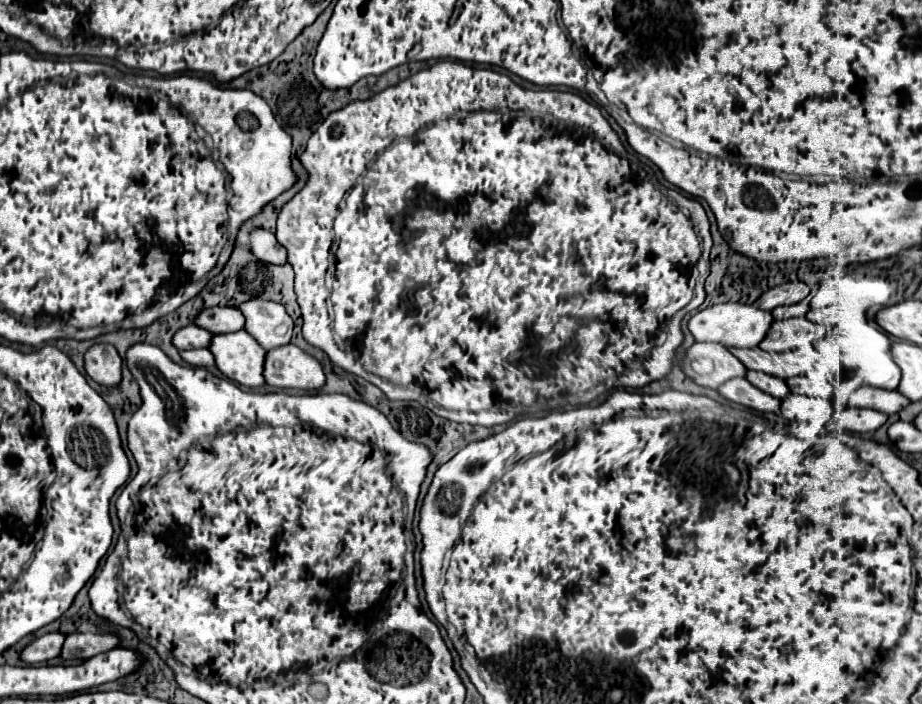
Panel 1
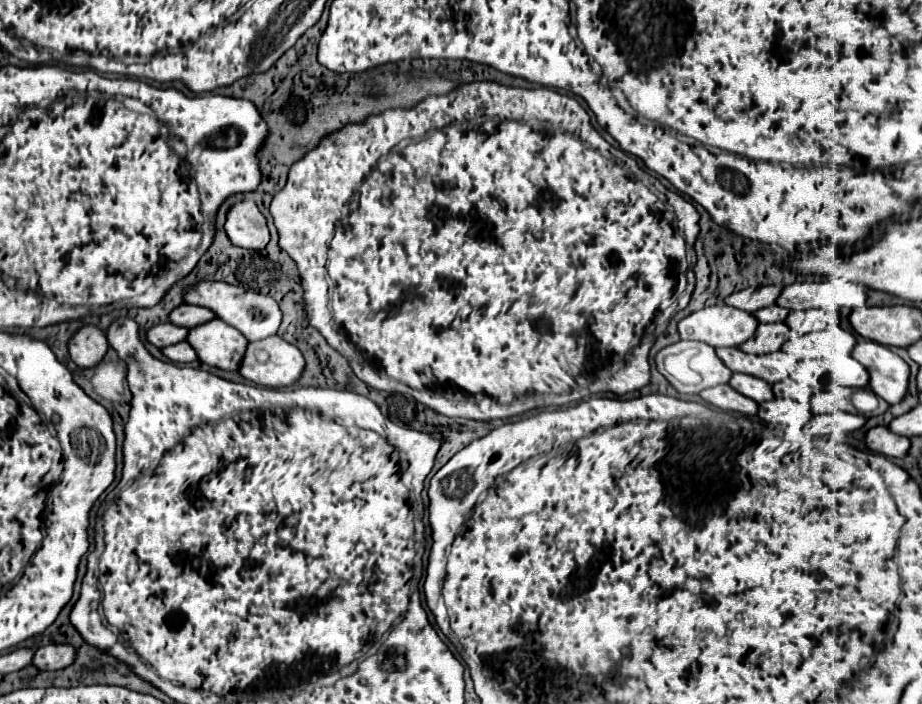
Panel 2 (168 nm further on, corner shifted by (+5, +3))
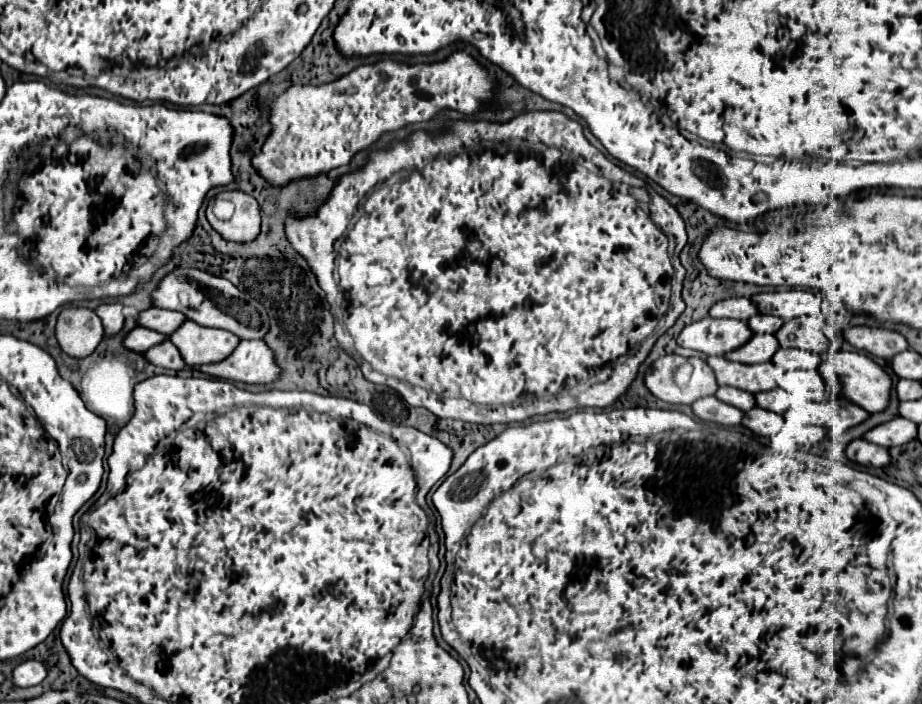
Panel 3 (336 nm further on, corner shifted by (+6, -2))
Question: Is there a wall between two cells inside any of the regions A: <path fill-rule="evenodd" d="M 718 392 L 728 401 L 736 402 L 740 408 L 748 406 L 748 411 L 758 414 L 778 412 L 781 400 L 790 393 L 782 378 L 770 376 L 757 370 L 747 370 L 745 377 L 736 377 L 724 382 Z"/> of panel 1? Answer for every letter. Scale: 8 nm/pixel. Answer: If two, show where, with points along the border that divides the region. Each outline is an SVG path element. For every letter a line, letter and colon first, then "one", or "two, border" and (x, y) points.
A: two, border (744, 377), (758, 388), (770, 395), (776, 396), (780, 400)

